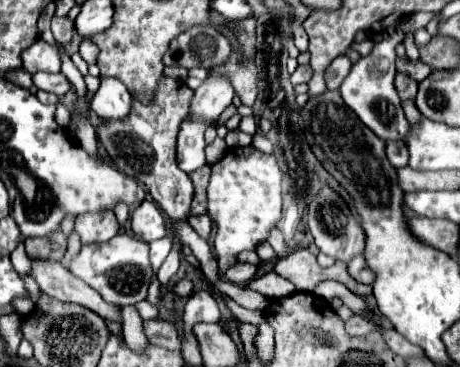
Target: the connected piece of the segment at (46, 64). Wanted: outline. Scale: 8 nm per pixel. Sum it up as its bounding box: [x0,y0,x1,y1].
[21,40,61,74]

